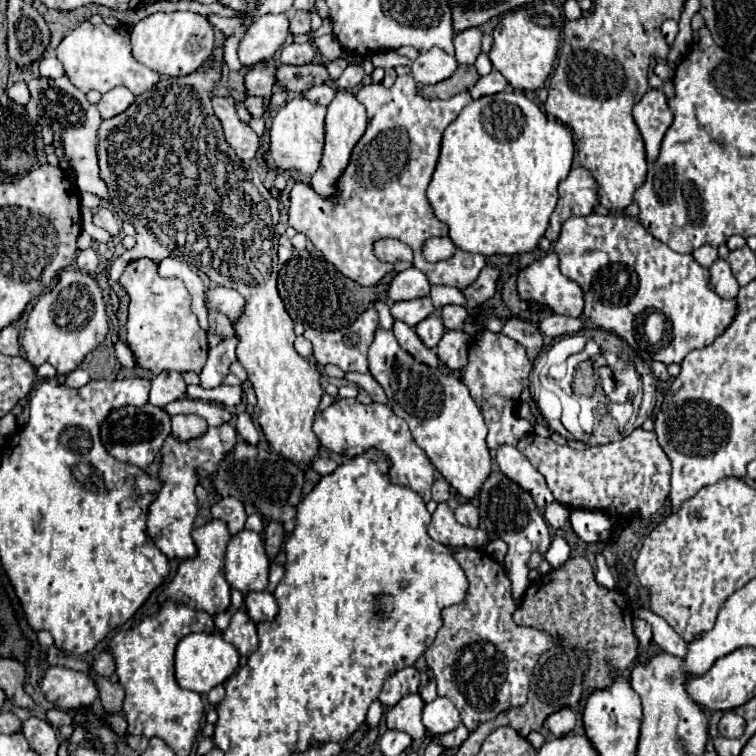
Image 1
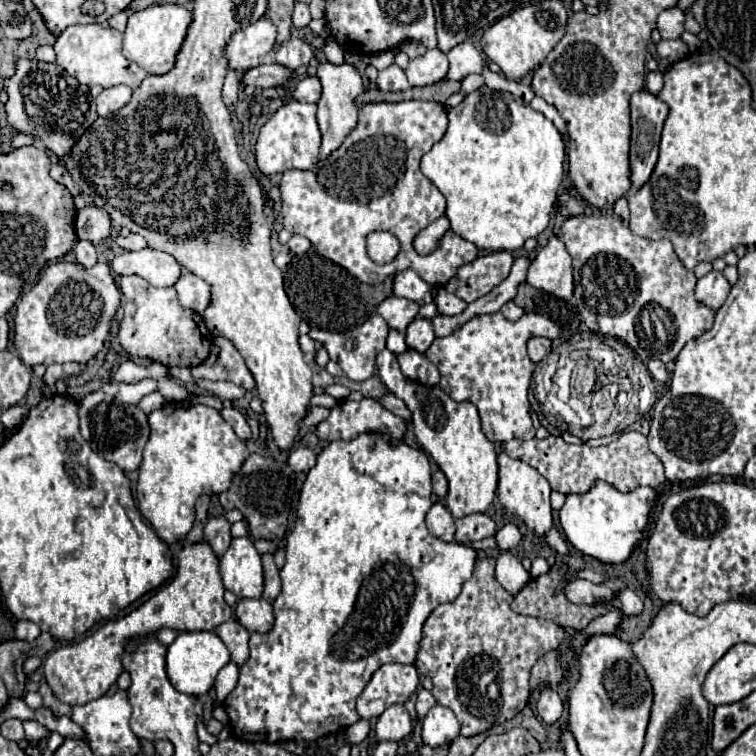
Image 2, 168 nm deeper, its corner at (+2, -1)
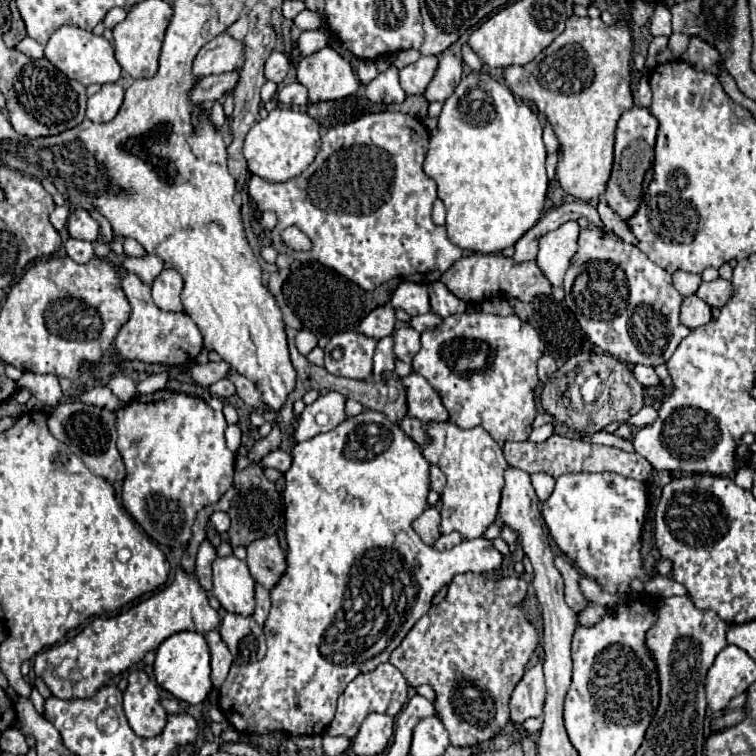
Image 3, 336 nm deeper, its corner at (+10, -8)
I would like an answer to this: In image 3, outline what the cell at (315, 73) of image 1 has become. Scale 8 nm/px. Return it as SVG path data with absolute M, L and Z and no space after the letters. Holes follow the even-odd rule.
M226 72L218 76L202 76L188 92L190 102L210 102L210 98L224 98L226 92L234 90L234 82L238 82L236 72Z

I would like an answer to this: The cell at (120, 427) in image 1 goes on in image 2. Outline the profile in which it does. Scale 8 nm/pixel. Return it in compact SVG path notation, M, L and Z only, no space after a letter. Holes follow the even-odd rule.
M94 391L80 401L80 431L94 453L116 463L124 471L134 471L140 467L142 451L150 439L148 415L140 407L120 403L102 391Z

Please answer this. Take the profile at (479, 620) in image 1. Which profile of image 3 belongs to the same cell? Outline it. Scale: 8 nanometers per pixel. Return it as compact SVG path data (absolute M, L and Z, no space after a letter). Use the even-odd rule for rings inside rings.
M464 572L456 574L448 586L446 602L432 606L406 634L402 644L390 654L394 664L414 688L430 684L436 690L436 712L442 718L452 746L476 746L494 738L508 724L508 700L522 678L526 664L538 644L534 626L526 620L520 602L526 596L526 582L522 578L498 578L490 580L484 574Z

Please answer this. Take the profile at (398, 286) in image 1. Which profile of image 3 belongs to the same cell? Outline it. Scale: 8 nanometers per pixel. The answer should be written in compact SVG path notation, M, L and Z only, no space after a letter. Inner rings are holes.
M400 282L396 292L392 294L390 304L394 308L406 310L410 316L426 314L430 312L428 304L428 290L424 284L414 284L414 282Z

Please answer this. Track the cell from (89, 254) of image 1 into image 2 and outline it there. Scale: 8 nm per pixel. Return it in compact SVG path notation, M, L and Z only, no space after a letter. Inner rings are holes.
M78 241L74 247L74 255L82 267L94 267L96 265L96 249L90 241Z

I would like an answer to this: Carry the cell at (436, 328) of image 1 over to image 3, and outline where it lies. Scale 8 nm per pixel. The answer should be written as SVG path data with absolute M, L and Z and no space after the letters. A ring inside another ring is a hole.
M400 326L394 332L394 354L402 362L412 362L420 350L420 334L410 326Z

